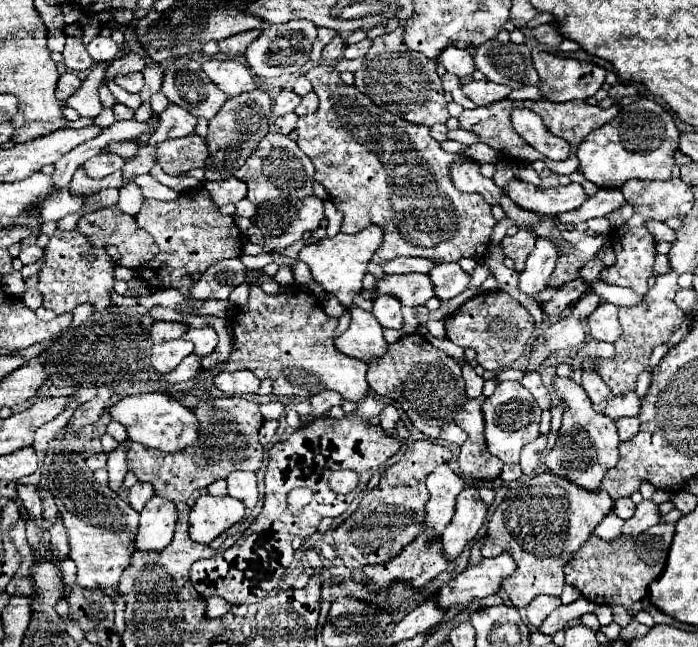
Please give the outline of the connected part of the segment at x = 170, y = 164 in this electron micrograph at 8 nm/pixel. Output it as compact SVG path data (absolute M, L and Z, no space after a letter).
M189 134L157 146L157 162L169 176L181 176L193 168L203 168L205 160L207 142L199 134Z

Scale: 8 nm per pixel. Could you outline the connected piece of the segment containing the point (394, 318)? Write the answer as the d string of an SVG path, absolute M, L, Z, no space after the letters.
M389 294L377 296L373 302L373 316L383 328L395 328L401 330L403 326L403 304L399 304L399 298L393 298Z

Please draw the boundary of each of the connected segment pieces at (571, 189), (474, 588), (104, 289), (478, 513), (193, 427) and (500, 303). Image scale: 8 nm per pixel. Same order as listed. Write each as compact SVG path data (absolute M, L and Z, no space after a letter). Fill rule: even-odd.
M508 161L496 164L493 182L507 192L507 196L525 210L541 212L541 214L561 214L567 210L579 208L589 196L581 184L571 182L569 186L555 186L555 188L537 188L533 184L521 182L511 174Z
M511 554L483 558L477 566L469 566L453 580L449 580L437 592L437 602L439 606L449 608L453 604L467 604L473 598L487 598L497 594L503 582L515 572L515 568L517 564Z
M55 232L45 248L43 264L39 270L39 282L35 286L43 294L43 306L55 314L71 312L79 304L93 304L95 308L109 306L109 292L113 288L113 262L101 248L93 248L89 240L79 232ZM79 252L89 252L95 258L83 260Z
M467 486L459 496L457 496L457 506L455 506L455 516L449 522L447 530L441 536L441 544L449 560L457 558L465 544L477 536L481 530L483 522L487 516L487 506L479 498L479 492L475 486Z
M151 392L151 394L135 394L119 400L111 406L113 420L121 422L127 428L127 434L133 442L139 442L149 448L157 448L165 454L175 454L179 450L185 450L193 446L199 440L199 422L195 414L181 406L177 400L169 398L167 394Z
M503 290L483 292L467 300L453 316L445 318L445 332L451 342L463 348L479 350L479 364L485 370L505 370L523 356L525 344L533 332L533 318L515 298Z

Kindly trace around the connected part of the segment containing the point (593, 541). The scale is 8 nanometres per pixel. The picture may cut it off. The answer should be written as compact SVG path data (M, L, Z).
M655 524L653 530L625 538L617 536L607 542L595 534L575 552L571 562L565 564L565 582L575 586L593 604L621 604L629 608L633 602L647 596L651 580L659 578L665 568L669 544L675 534L675 524Z

